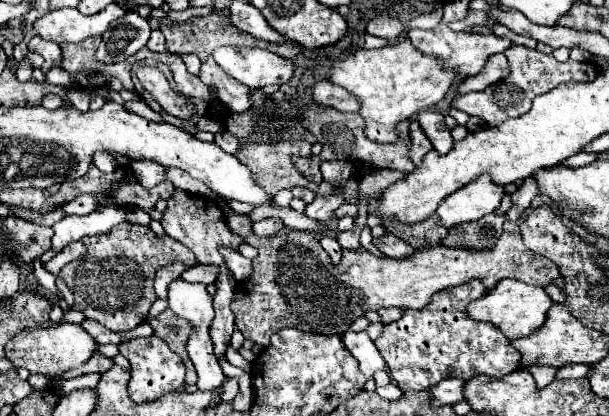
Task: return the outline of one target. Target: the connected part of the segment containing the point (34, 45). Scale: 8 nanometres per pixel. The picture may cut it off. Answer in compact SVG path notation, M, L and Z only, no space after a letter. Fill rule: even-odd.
M34 36L30 42L28 42L28 48L36 54L40 54L44 58L44 64L42 64L42 72L48 72L50 68L54 66L60 66L60 60L62 60L62 50L58 44L54 42L48 42L40 36Z

